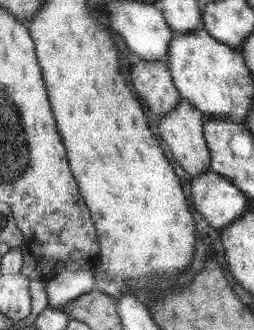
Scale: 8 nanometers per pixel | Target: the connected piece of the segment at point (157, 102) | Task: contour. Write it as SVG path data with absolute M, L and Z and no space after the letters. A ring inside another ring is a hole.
M133 59L129 80L137 98L141 98L157 118L175 109L180 96L165 61Z

